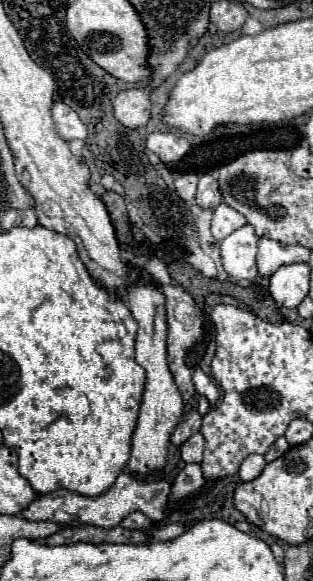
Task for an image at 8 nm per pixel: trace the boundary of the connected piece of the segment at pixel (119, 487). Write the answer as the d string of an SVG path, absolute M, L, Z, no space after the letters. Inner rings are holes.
M122 471L118 475L118 479L114 481L114 485L104 491L102 495L96 497L86 497L86 495L78 495L72 493L68 489L56 489L48 495L40 495L36 501L32 501L22 515L28 521L48 521L54 519L56 511L64 511L72 517L72 521L68 521L68 525L98 525L98 527L116 527L116 523L120 523L128 513L132 511L142 511L146 517L150 517L152 521L162 521L166 517L166 509L168 509L168 499L170 499L170 489L172 485L164 479L154 479L154 481L146 481L146 479L138 479L134 473Z

